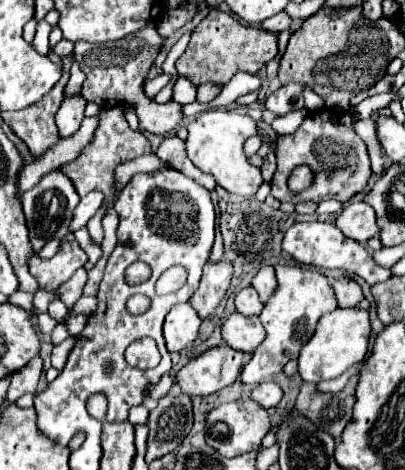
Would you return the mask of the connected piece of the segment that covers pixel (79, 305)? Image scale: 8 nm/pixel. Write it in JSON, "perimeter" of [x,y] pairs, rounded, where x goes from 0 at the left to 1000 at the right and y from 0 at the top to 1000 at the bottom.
{"perimeter":[[[235,630],[200,632],[188,643],[180,657],[165,664],[165,670],[160,674],[173,674],[175,670],[190,670],[198,666],[220,672],[235,660],[240,645],[242,643]]]}

